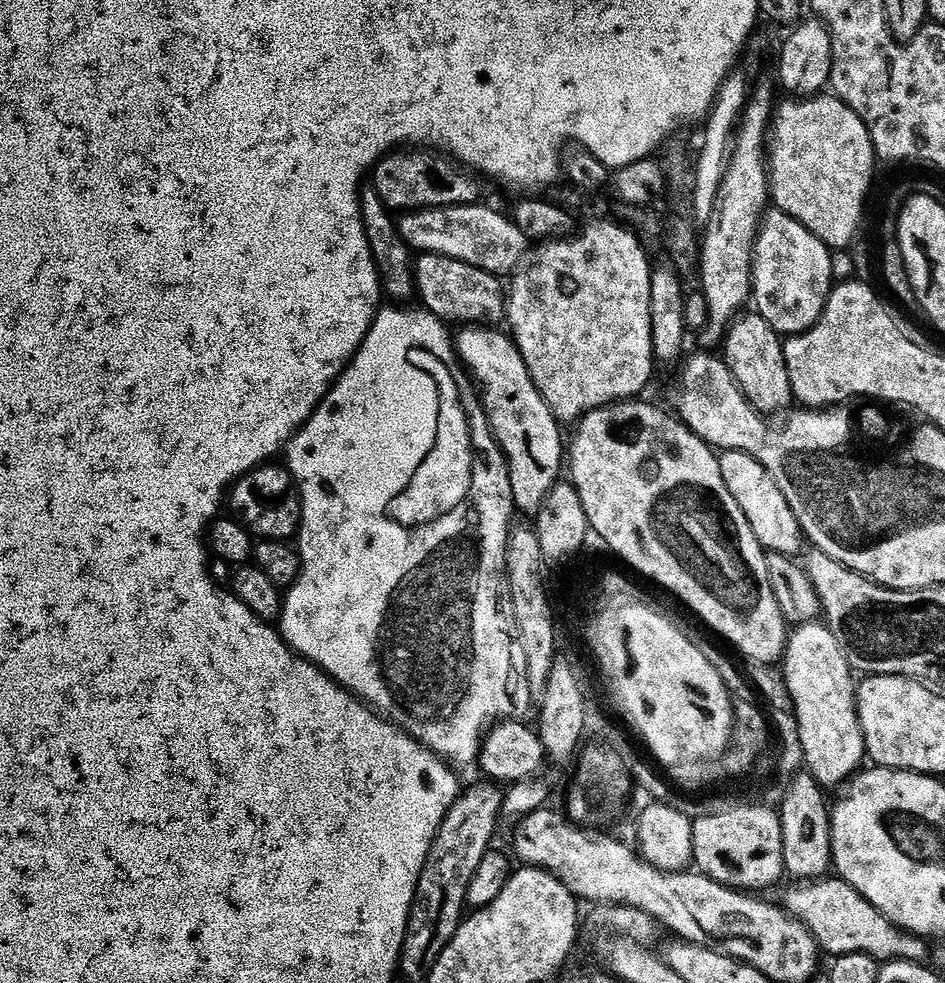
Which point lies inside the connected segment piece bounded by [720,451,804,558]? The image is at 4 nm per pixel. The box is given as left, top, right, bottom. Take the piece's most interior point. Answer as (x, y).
(768, 513)

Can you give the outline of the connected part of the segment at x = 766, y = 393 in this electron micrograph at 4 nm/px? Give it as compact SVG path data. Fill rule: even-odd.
M741 314L732 321L722 345L722 356L732 372L732 379L742 390L742 394L761 414L791 409L794 404L790 374L786 370L784 340L774 331L770 322L759 314Z

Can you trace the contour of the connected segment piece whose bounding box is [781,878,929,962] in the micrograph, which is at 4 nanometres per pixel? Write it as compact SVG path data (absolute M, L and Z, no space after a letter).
M823 878L815 881L803 881L802 883L790 884L782 894L782 906L799 922L803 923L815 937L817 944L825 953L832 958L844 955L868 955L879 962L891 962L894 960L910 960L913 962L927 961L929 941L923 937L917 937L904 932L892 924L881 912L873 906L868 899L860 894L847 882L839 878Z

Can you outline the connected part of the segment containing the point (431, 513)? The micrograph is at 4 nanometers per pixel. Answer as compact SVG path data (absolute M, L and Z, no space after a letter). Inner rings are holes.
M384 306L384 307L381 307L381 309L380 309L380 311L379 311L379 313L378 313L378 315L377 315L377 318L376 318L376 321L375 321L375 322L373 322L373 323L372 323L372 329L370 329L370 330L369 330L369 332L368 332L368 333L367 333L367 334L366 334L366 338L365 338L365 339L364 339L364 341L363 341L363 342L362 342L362 346L361 346L361 347L360 347L360 348L359 348L359 350L358 350L358 351L356 351L356 356L355 356L355 357L354 357L354 359L353 359L353 360L352 360L352 361L351 361L351 363L349 363L349 364L348 364L348 366L347 366L347 368L345 368L345 369L344 369L344 372L343 372L343 373L342 373L342 375L340 375L340 379L339 379L339 380L337 380L337 381L336 381L336 383L335 383L335 384L333 384L333 385L332 385L332 388L331 388L331 389L330 389L330 390L329 390L329 391L328 391L328 392L327 392L327 393L326 393L326 394L325 394L325 396L324 396L324 401L322 401L322 403L320 403L320 405L318 405L318 407L317 407L317 408L316 408L316 412L315 412L315 413L314 413L314 414L313 414L313 416L312 416L312 417L310 417L310 419L308 419L308 421L306 421L306 423L305 423L305 424L304 424L304 427L303 427L303 428L301 428L301 429L300 429L300 431L299 431L299 432L297 432L297 433L296 433L296 435L295 435L295 436L293 436L293 437L292 437L292 439L291 439L291 440L289 440L289 441L288 441L288 443L287 443L287 445L286 445L286 453L287 453L287 452L288 452L288 461L286 461L286 467L287 467L287 470L288 470L288 473L289 473L289 474L291 474L291 475L292 475L292 479L293 479L293 481L295 481L295 483L296 483L296 484L297 484L297 485L298 485L298 491L299 491L299 494L300 494L300 530L299 530L299 533L298 533L298 541L299 541L299 540L300 540L300 544L299 544L299 543L298 543L298 551L299 551L299 554L300 554L300 573L299 573L299 574L298 574L298 578L297 578L297 579L296 579L296 581L294 581L294 583L292 583L292 586L291 586L291 588L289 588L289 589L287 589L287 591L285 591L285 592L284 592L284 593L283 593L283 596L282 596L282 597L283 597L283 608L282 608L282 610L281 610L281 612L280 612L280 617L279 617L279 619L278 619L278 631L279 631L279 633L280 633L280 635L281 635L281 636L283 636L283 637L284 637L284 640L285 640L285 642L286 642L286 643L288 643L288 647L289 647L289 648L291 648L291 649L292 649L292 651L293 651L293 652L295 652L295 653L296 653L296 655L298 655L298 656L303 656L303 657L304 657L304 659L306 659L306 660L309 660L309 661L310 661L310 662L311 662L311 664L314 664L314 665L316 665L316 667L317 667L317 668L319 668L319 669L320 669L320 671L321 671L321 672L324 672L324 673L325 673L325 674L326 674L326 675L328 675L328 676L331 676L331 677L332 677L332 679L333 679L333 680L335 680L335 681L336 681L336 683L337 683L337 684L341 684L341 686L342 686L342 687L344 687L344 688L346 688L346 689L348 689L348 691L349 691L349 692L351 692L351 693L352 693L352 695L353 695L353 696L358 696L358 697L360 697L360 699L361 699L361 700L363 700L363 701L364 701L364 703L365 703L365 704L367 704L367 705L368 705L368 707L369 707L369 708L371 708L371 709L373 709L373 710L375 710L375 711L376 711L376 712L377 712L377 713L379 713L379 715L381 715L381 716L383 716L383 717L385 717L385 718L386 718L386 717L387 717L387 719L388 719L388 720L389 720L389 721L391 721L391 723L393 723L393 724L395 724L395 725L396 725L396 727L397 727L397 728L401 728L401 729L402 729L402 730L403 730L403 732L404 732L404 733L406 733L406 734L407 734L407 736L413 736L413 738L414 738L414 739L415 739L415 740L417 740L417 741L418 741L418 742L419 742L419 744L422 744L422 745L424 745L424 747L425 747L425 748L429 748L429 750L430 750L430 751L431 751L431 752L435 752L435 753L436 753L436 755L437 755L437 756L439 756L439 757L441 757L441 758L443 758L443 759L444 759L444 760L445 760L445 761L448 761L448 762L451 762L451 763L452 763L452 764L453 764L453 765L456 765L456 764L472 764L472 765L475 765L475 764L476 764L476 763L477 763L477 761L479 761L479 758L480 758L480 751L481 751L481 745L482 745L482 741L483 741L483 740L484 740L484 739L485 739L485 736L486 736L486 733L487 733L487 732L488 732L488 731L489 731L489 728L490 728L490 726L492 726L492 725L495 725L495 724L496 724L496 723L497 723L497 722L500 722L500 721L503 721L503 720L510 720L510 719L513 719L513 718L514 718L514 717L515 717L515 716L516 716L516 715L517 715L517 714L515 714L515 713L516 713L516 712L517 712L517 710L518 710L518 708L519 708L519 707L520 707L520 706L522 706L522 705L524 705L524 704L525 704L525 703L526 703L526 702L527 702L527 701L528 701L528 702L529 702L529 700L530 700L530 695L529 695L529 688L528 688L528 681L527 681L527 680L526 680L526 679L525 679L525 677L522 677L522 676L519 676L519 673L518 673L518 676L517 676L517 674L516 674L516 668L515 668L515 664L516 664L516 660L517 660L517 664L518 664L518 640L517 640L517 637L516 637L516 635L517 635L517 627L516 627L516 625L515 625L515 623L514 623L514 619L513 619L513 610L512 610L512 608L511 608L511 607L510 607L510 604L509 604L509 601L508 601L508 600L507 600L507 599L506 599L506 573L505 573L505 568L506 568L506 566L507 566L507 544L508 544L508 537L509 537L509 531L510 531L510 525L511 525L511 524L512 524L512 523L513 523L513 521L512 521L512 522L511 522L511 520L512 520L512 516L513 516L513 517L514 517L514 505L513 505L513 503L512 503L512 491L511 491L511 490L510 490L510 478L509 478L509 477L508 477L508 462L507 462L507 460L505 460L505 459L504 459L504 461L503 461L503 462L502 462L502 463L501 463L501 464L500 464L500 471L499 471L499 472L496 472L496 460L492 460L492 468L489 468L489 466L488 466L488 460L478 460L478 464L480 464L480 465L481 465L481 466L482 466L482 467L484 467L484 468L488 468L488 472L484 472L484 480L473 480L473 482L474 482L474 483L476 483L476 504L477 504L477 512L472 512L472 508L464 508L464 512L456 512L456 516L452 516L452 519L449 519L449 520L440 520L440 524L432 524L432 528L420 528L420 532L404 532L404 528L403 528L403 527L402 527L402 528L396 528L396 525L395 525L395 524L392 524L392 523L391 523L391 521L387 521L387 519L386 519L386 518L385 518L385 516L383 516L383 511L384 511L384 505L385 505L385 503L386 503L386 502L387 502L387 501L388 501L388 500L391 500L391 499L392 499L392 496L394 496L394 495L395 495L395 494L396 494L396 492L398 492L398 491L399 491L399 492L402 492L402 487L404 487L404 484L407 484L407 483L408 483L408 478L409 478L409 476L411 476L411 475L412 475L412 472L413 472L413 469L414 469L414 468L416 468L416 464L420 464L420 459L423 459L423 457L424 457L424 453L425 453L425 452L428 452L428 448L432 448L432 436L436 436L436 422L437 422L437 418L436 418L436 384L432 384L432 380L429 380L429 378L428 378L428 376L425 376L425 374L424 374L424 372L421 372L421 366L423 366L423 368L424 368L424 370L428 370L428 372L430 372L430 374L434 374L434 376L438 376L438 384L440 384L440 388L442 388L442 412L440 412L440 416L439 416L439 420L440 420L440 432L439 432L439 435L438 435L438 436L437 436L437 437L438 437L438 444L436 444L436 448L434 448L434 452L432 452L432 456L430 456L430 460L428 460L428 462L426 462L426 464L424 464L424 468L421 468L421 469L420 469L420 472L424 472L424 474L422 474L422 476L420 476L420 478L414 478L414 486L412 486L412 488L408 488L408 490L404 490L404 494L406 494L406 498L396 498L396 500L394 500L394 504L390 504L390 506L392 506L392 514L394 514L394 516L396 516L396 518L400 518L400 520L406 520L406 522L416 522L416 520L428 520L428 518L434 518L434 516L438 516L438 514L442 514L442 512L446 512L446 510L450 510L450 508L452 508L452 506L454 506L454 504L456 504L456 502L458 502L458 500L460 500L460 498L462 498L462 496L465 496L465 495L466 495L466 494L467 494L467 493L468 493L468 468L475 468L475 465L476 465L476 452L478 452L478 451L480 451L480 450L481 450L481 448L484 448L484 450L483 450L483 452L481 452L481 453L480 453L480 454L478 454L478 456L496 456L496 455L497 455L497 454L499 454L499 453L501 453L501 451L500 451L500 446L499 446L499 444L497 444L497 443L496 443L496 438L495 438L495 436L493 436L493 435L491 435L491 434L489 434L489 432L490 432L490 429L489 429L489 427L488 427L488 417L487 417L487 416L485 416L485 415L484 415L484 406L483 406L483 404L481 404L481 403L480 403L480 402L479 402L479 401L476 401L476 402L475 402L475 403L474 403L474 405L473 405L473 407L472 407L472 408L471 408L471 413L470 413L470 414L469 414L469 416L468 416L468 417L467 417L467 416L462 416L462 412L460 412L460 408L458 408L458 394L456 394L456 386L454 386L454 382L452 382L452 378L450 378L450 374L448 374L448 370L446 370L446 368L444 368L444 366L442 366L442 361L441 361L441 360L443 360L443 359L447 359L447 358L450 358L450 356L451 356L451 355L452 355L452 354L453 354L453 352L454 352L454 340L453 340L453 337L452 337L452 336L451 336L451 335L450 335L450 332L449 332L449 336L448 336L448 332L447 332L447 330L446 330L446 329L448 329L448 328L447 328L447 327L446 327L446 324L445 324L445 322L444 322L444 321L443 321L443 320L440 320L440 319L439 319L439 318L438 318L438 317L436 317L436 316L434 316L434 315L432 315L432 314L431 314L431 312L429 312L429 311L428 311L428 310L427 310L427 309L426 309L426 308L425 308L425 307L423 307L423 306L417 306L417 308L408 308L408 307L412 307L412 306L390 306L390 307L394 307L394 308L388 308L388 306ZM478 424L481 424L481 425L482 425L482 427L480 427L480 432L481 432L481 433L482 433L482 434L489 434L489 435L488 435L488 437L486 437L486 439L484 439L484 444L479 444L479 446L477 446L477 447L475 447L475 446L474 446L474 439L473 439L473 431L472 431L472 428L473 428L473 427L474 427L474 426L475 426L475 425L478 425Z

